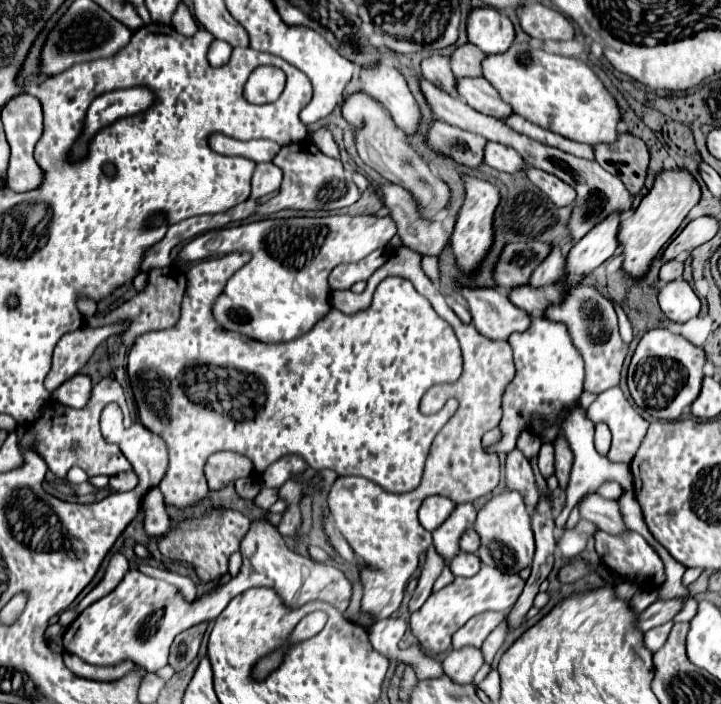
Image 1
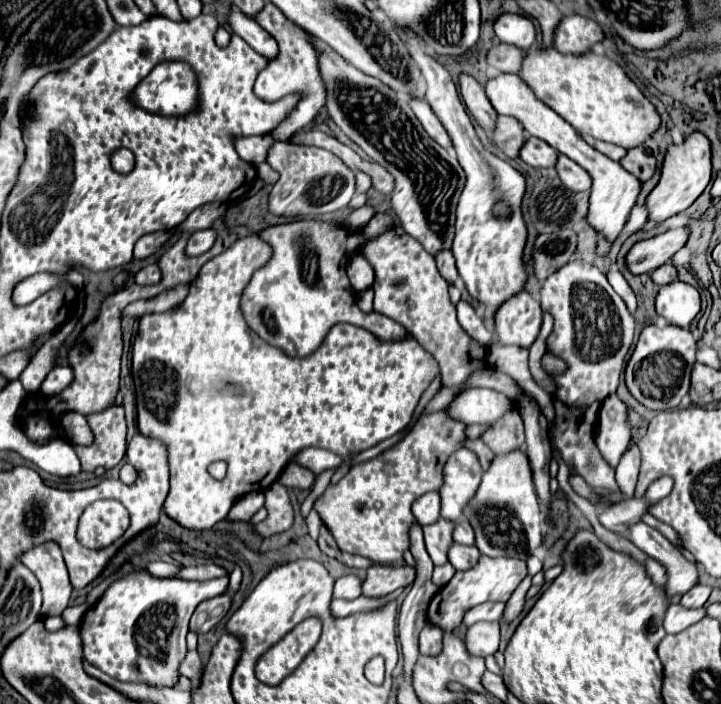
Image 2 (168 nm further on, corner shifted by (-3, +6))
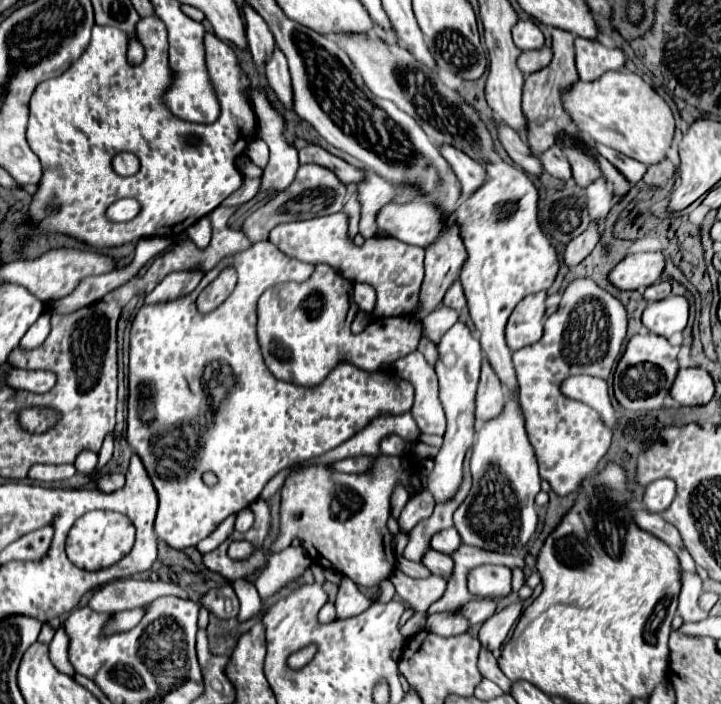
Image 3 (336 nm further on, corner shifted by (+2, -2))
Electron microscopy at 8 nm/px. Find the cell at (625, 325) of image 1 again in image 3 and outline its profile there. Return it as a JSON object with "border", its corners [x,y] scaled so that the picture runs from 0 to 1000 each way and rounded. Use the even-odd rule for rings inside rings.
{"border":[[[832,251],[827,254],[816,268],[813,268],[813,288],[816,288],[816,303],[818,303],[818,314],[829,317],[829,331],[835,337],[838,331],[838,311],[843,305],[843,300],[849,297],[849,280],[846,280],[846,266],[843,260]]]}

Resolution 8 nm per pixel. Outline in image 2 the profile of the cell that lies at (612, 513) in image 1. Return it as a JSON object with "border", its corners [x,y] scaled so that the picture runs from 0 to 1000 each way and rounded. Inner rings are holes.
{"border":[[[883,743],[870,754],[870,763],[875,771],[881,771],[892,786],[914,797],[925,811],[925,845],[950,845],[956,837],[961,837],[969,828],[969,811],[967,800],[947,791],[947,786],[922,766],[911,751]]]}

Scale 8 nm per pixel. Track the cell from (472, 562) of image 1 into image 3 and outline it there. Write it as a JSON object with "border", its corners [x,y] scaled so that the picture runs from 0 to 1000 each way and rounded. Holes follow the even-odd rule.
{"border":[[[596,780],[591,786],[591,791],[585,794],[585,800],[602,814],[602,817],[613,817],[613,820],[624,820],[630,811],[630,794],[619,786],[607,786],[602,780]]]}

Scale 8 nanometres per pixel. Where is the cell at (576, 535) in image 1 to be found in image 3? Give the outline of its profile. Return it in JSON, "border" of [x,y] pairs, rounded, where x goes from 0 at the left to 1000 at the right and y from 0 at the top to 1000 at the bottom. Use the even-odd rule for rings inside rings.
{"border":[[[913,680],[896,692],[893,717],[902,729],[915,729],[932,714],[935,700],[938,700],[938,686],[932,680]]]}

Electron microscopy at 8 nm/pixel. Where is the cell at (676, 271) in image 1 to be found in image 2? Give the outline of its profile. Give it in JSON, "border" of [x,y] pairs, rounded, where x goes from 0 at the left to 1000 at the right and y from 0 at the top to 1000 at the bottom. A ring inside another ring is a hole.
{"border":[[[917,376],[914,382],[908,382],[903,388],[903,396],[911,402],[911,405],[925,405],[925,402],[933,402],[939,396],[939,382],[933,376]]]}

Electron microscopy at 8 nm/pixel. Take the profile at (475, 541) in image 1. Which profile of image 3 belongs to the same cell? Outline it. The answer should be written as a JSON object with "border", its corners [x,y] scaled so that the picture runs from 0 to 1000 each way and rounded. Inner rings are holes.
{"border":[[[627,749],[627,751],[616,751],[610,757],[605,757],[596,768],[596,777],[605,780],[605,783],[613,783],[613,786],[621,786],[627,788],[630,783],[635,783],[635,777],[641,774],[638,763],[635,763],[635,754]]]}

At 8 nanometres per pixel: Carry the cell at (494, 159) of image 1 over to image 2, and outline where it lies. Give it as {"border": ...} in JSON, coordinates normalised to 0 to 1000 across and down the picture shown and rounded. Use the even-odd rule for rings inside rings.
{"border":[[[731,195],[731,203],[723,212],[723,226],[736,237],[770,237],[773,212],[756,200],[748,200],[745,195]]]}

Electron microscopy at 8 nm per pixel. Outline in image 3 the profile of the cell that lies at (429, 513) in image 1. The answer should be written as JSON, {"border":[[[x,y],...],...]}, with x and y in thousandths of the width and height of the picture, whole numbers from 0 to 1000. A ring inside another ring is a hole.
{"border":[[[585,697],[585,700],[580,700],[580,706],[571,706],[566,714],[563,714],[563,720],[558,723],[558,732],[555,732],[555,737],[552,737],[552,746],[555,746],[555,751],[558,754],[569,754],[569,751],[574,751],[574,746],[580,746],[580,740],[585,740],[585,737],[591,737],[591,734],[596,734],[596,729],[602,726],[602,709],[599,709],[599,703],[594,700],[594,697]]]}

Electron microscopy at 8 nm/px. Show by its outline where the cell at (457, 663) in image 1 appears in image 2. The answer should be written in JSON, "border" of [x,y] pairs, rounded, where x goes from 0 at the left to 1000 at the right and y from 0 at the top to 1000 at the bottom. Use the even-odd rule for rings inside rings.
{"border":[[[664,882],[664,885],[653,888],[648,896],[648,905],[645,905],[650,928],[667,930],[667,933],[684,930],[684,925],[692,922],[692,911],[695,911],[692,893],[695,893],[692,882],[681,882],[681,885]]]}

